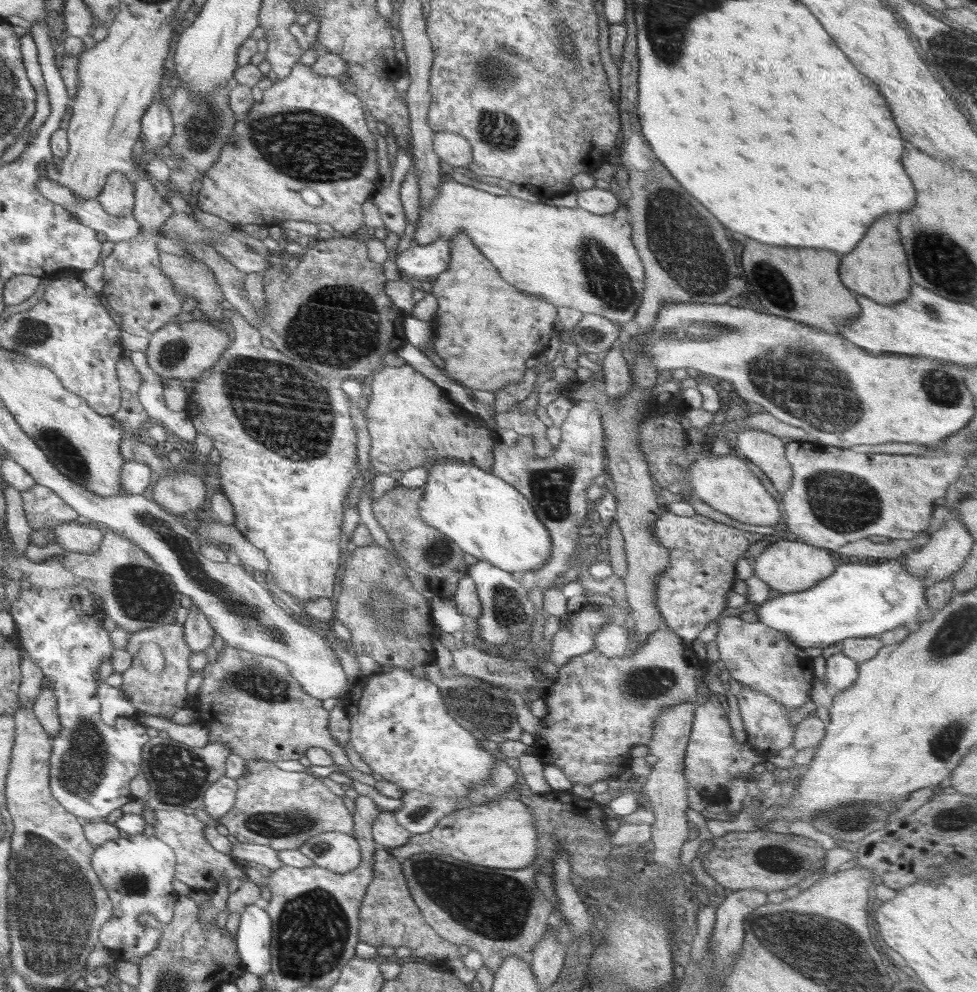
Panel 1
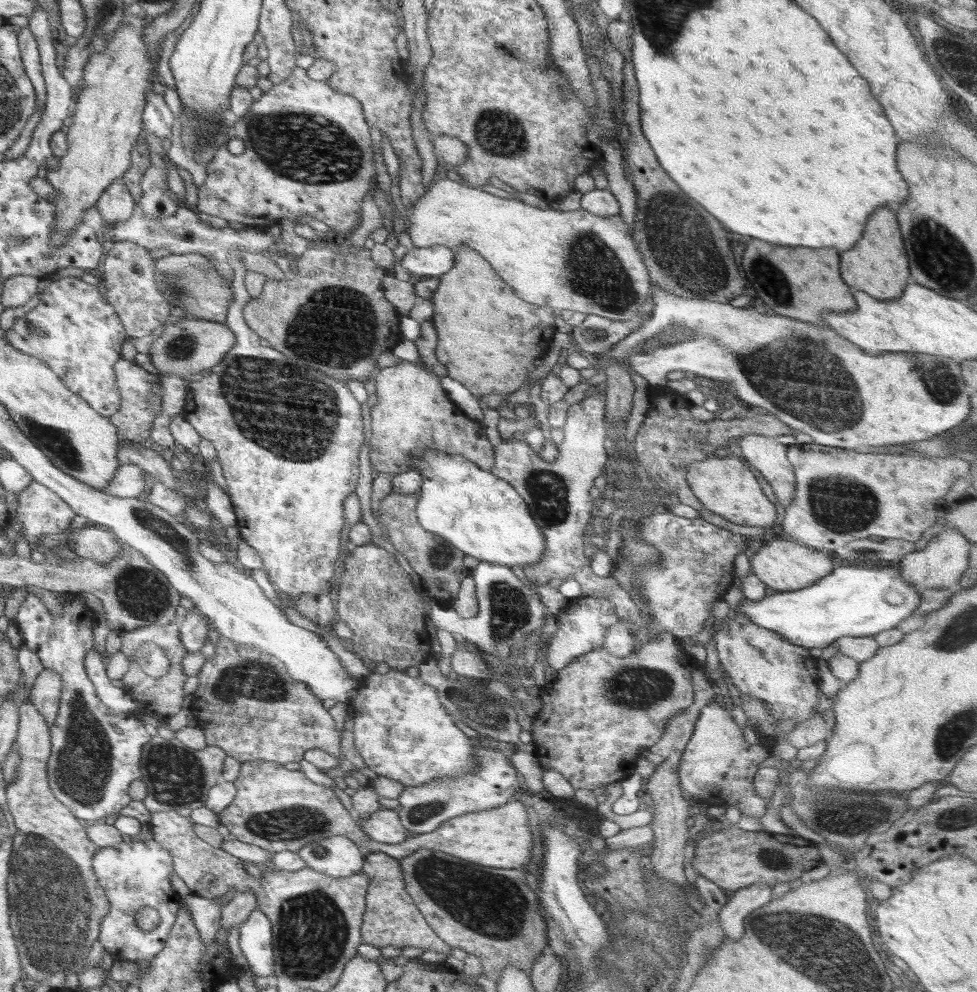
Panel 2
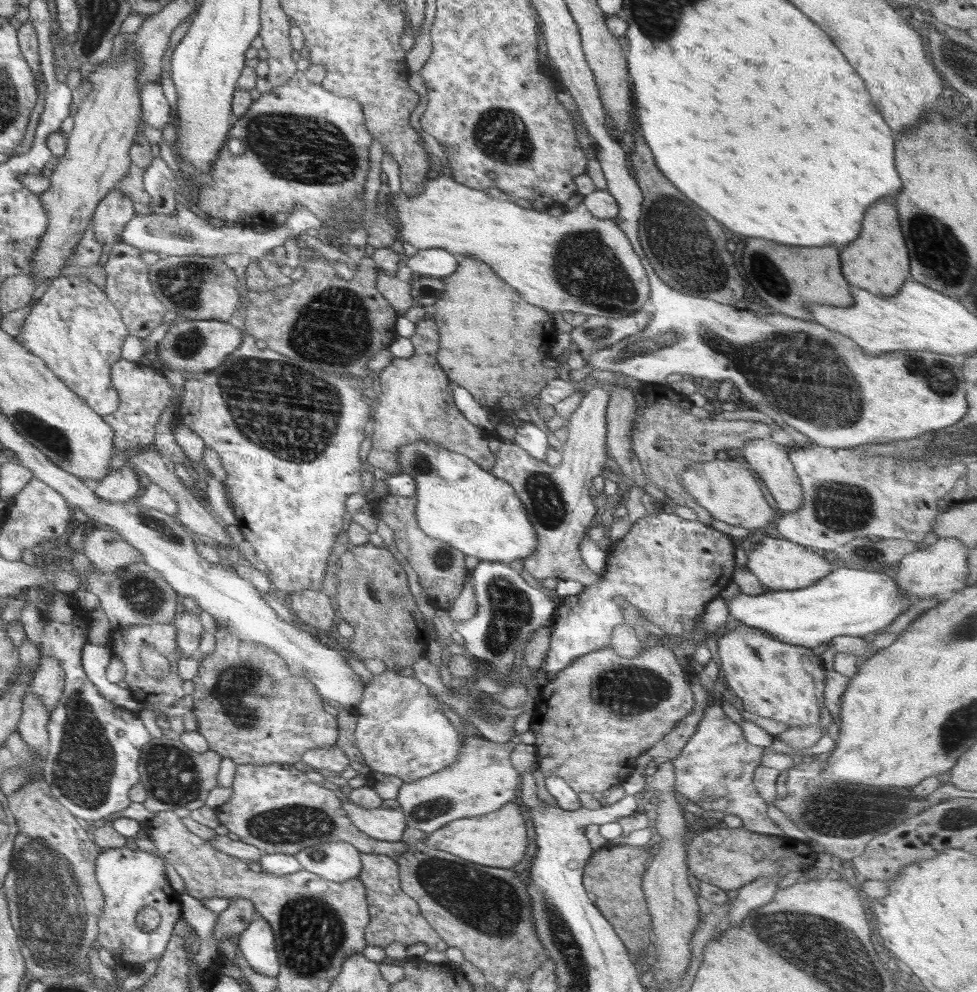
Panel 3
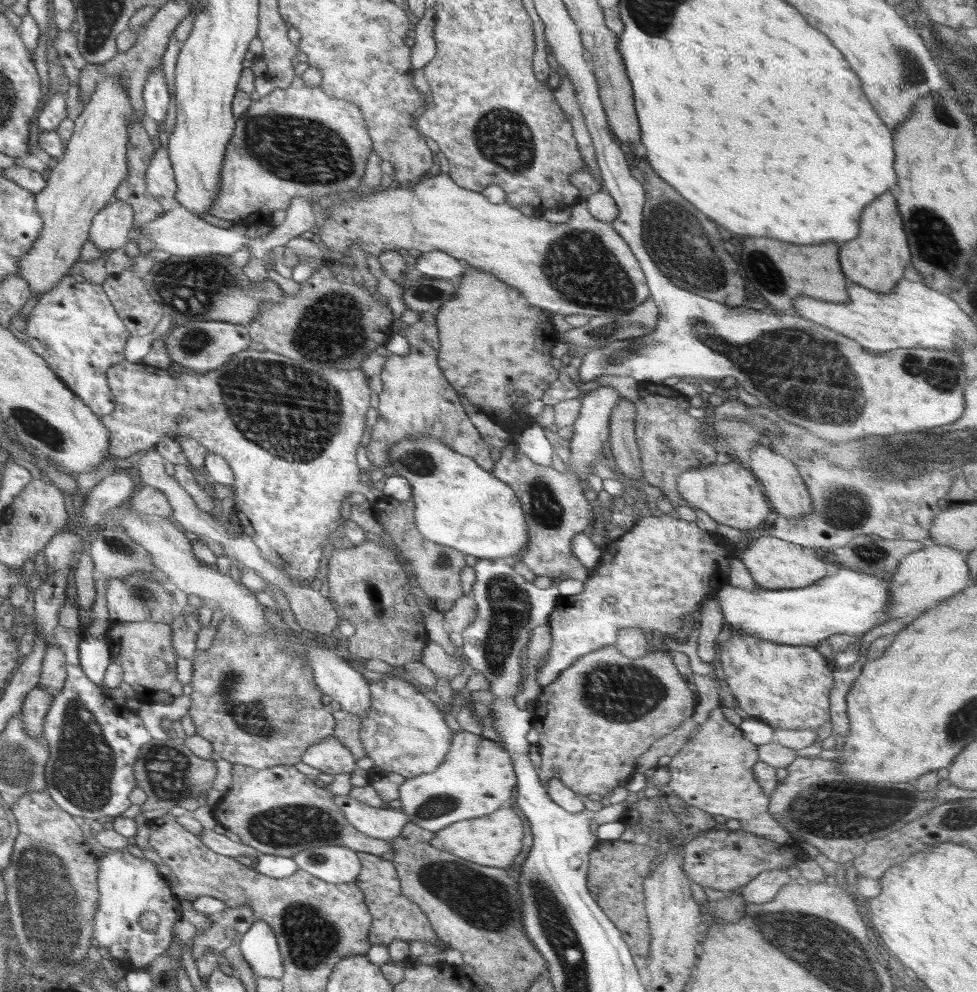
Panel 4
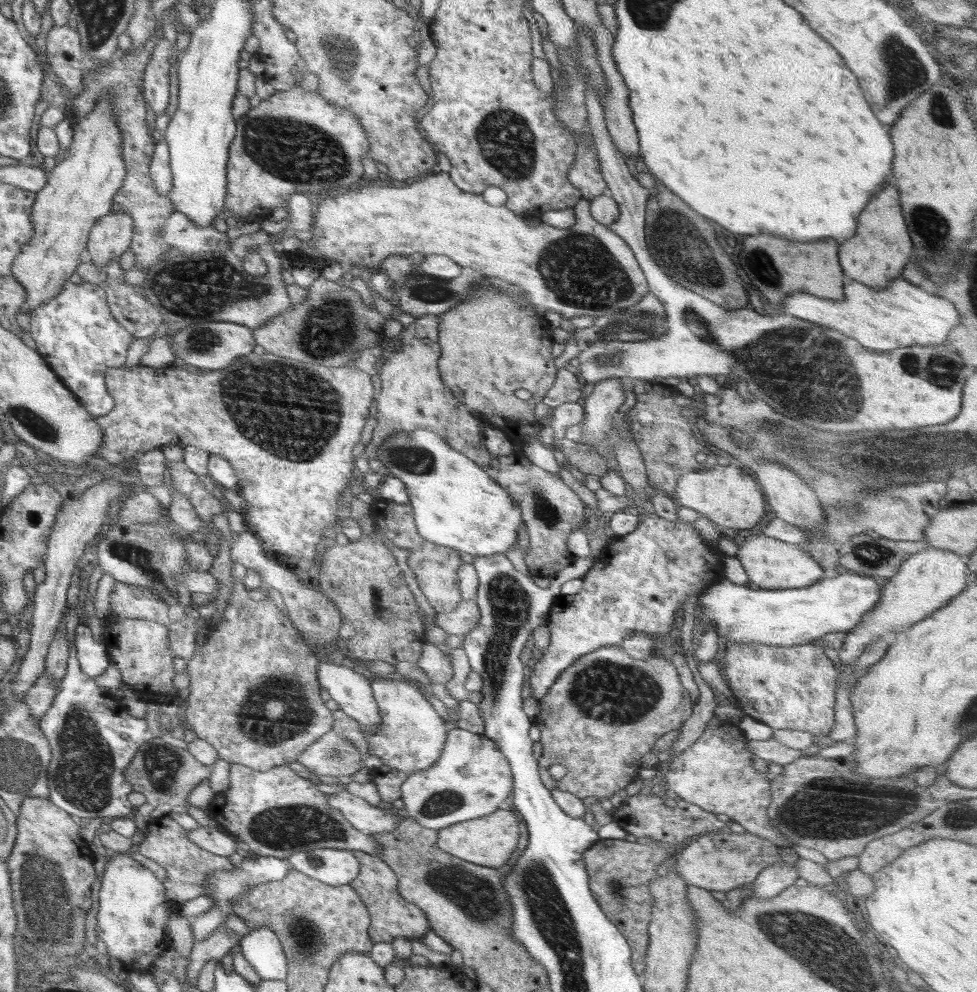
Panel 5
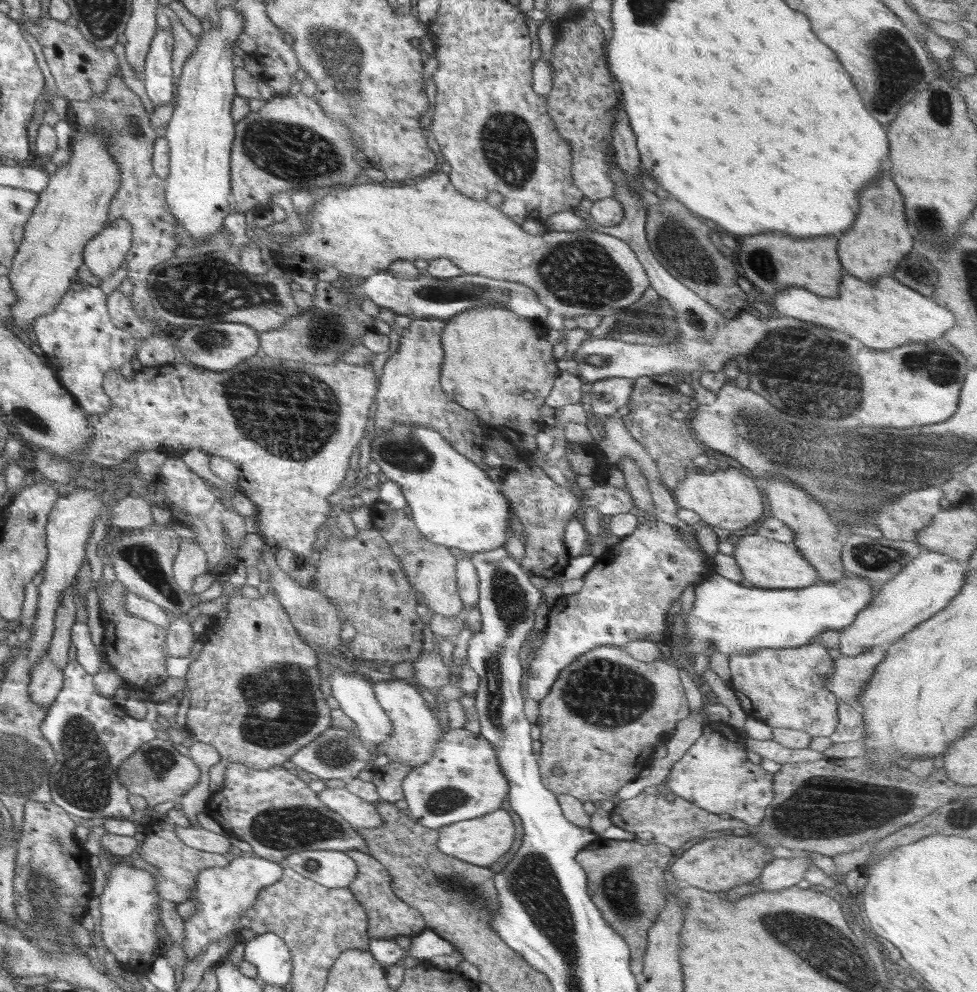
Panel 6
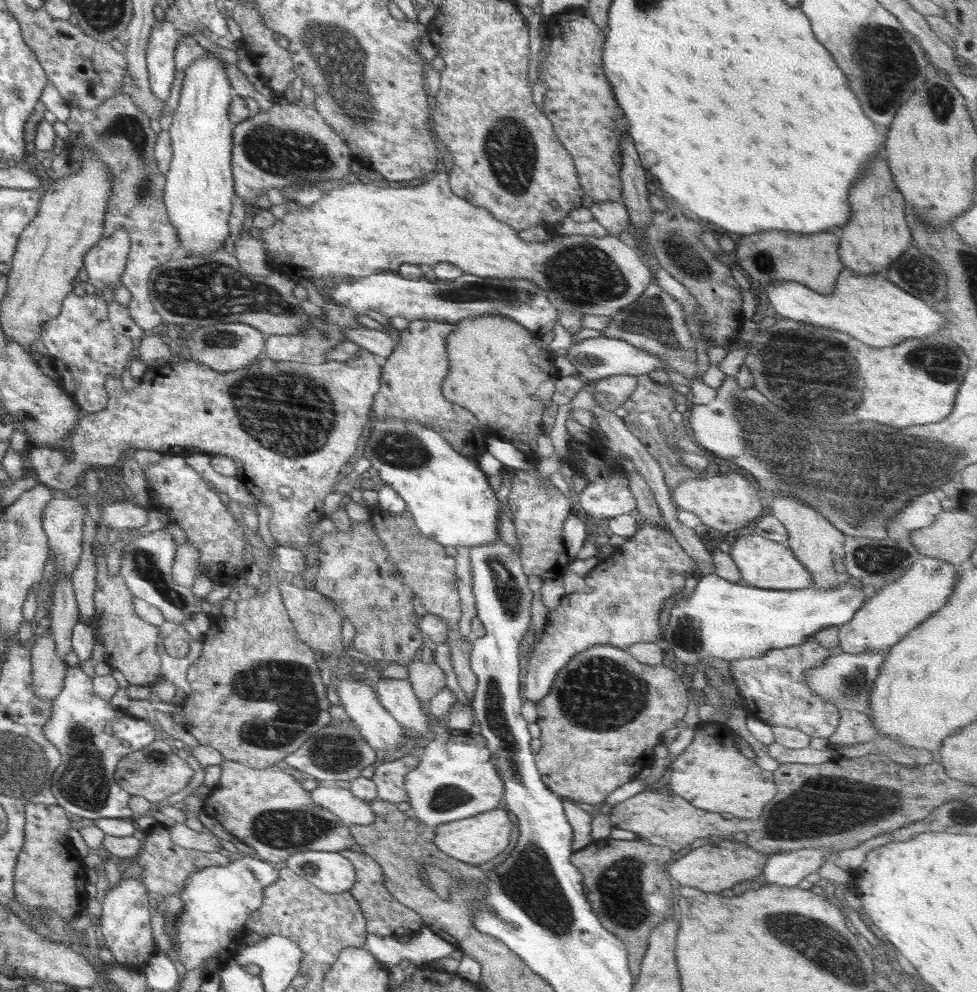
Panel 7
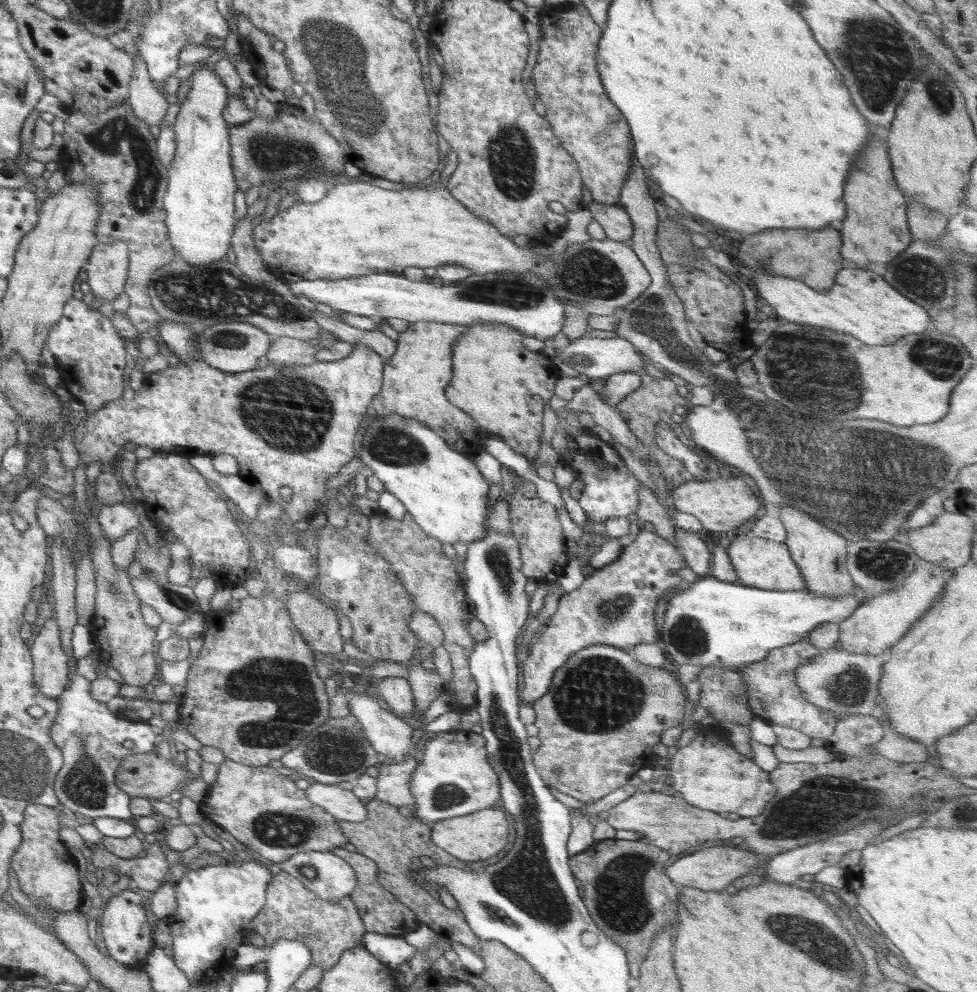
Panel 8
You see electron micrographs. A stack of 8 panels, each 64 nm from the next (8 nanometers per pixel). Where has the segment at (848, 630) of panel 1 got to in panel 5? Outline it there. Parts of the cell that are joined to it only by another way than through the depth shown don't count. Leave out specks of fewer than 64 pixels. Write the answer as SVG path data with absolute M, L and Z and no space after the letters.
M848 570L840 571L834 578L815 582L808 588L786 590L742 586L722 578L698 596L704 611L701 616L702 633L710 627L710 621L714 621L718 637L726 638L726 644L736 641L789 647L812 643L830 632L846 633L856 628L862 618L878 605L881 588L882 581Z

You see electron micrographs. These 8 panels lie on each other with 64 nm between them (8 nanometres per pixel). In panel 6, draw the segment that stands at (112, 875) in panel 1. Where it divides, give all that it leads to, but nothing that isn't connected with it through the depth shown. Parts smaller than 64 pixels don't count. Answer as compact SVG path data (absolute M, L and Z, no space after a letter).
M120 860L110 872L104 892L99 896L100 928L106 951L123 963L126 969L130 962L136 962L139 975L144 974L144 966L164 955L156 936L156 924L161 920L158 905L161 896L156 888L157 880L150 872L133 868L126 860Z

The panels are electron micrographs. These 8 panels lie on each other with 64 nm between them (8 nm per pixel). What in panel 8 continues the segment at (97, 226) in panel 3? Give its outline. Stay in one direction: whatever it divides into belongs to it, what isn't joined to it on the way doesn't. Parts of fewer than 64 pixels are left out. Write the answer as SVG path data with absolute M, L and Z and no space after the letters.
M120 239L105 245L99 243L86 263L89 288L96 302L114 301L125 291L128 277L128 245Z

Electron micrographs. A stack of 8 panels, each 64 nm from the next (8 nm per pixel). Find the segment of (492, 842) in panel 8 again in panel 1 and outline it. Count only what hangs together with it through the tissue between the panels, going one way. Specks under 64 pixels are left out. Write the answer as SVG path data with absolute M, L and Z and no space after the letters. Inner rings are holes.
M246 761L249 773L236 779L236 803L219 824L223 824L230 835L240 843L253 843L276 851L296 850L308 841L308 838L324 832L340 832L353 836L353 816L345 808L343 797L334 794L322 781L305 772L284 771L274 761ZM504 798L491 804L457 810L442 818L429 832L412 835L404 847L386 850L399 860L408 859L416 853L430 852L488 868L526 868L538 854L538 832L532 816L528 805L522 804L520 800Z

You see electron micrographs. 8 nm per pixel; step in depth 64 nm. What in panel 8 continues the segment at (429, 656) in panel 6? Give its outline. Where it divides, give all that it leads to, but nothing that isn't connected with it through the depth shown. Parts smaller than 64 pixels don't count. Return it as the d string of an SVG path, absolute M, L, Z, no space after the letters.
M419 659L410 662L407 681L414 695L414 710L426 710L440 693L444 692L444 678L432 670L422 667Z

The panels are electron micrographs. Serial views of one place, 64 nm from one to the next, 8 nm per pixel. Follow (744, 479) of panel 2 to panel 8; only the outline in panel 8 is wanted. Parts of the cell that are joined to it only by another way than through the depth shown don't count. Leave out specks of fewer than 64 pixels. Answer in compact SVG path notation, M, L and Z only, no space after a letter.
M716 478L716 479L695 479L687 481L675 487L672 493L672 502L677 511L688 513L698 517L702 526L713 536L728 534L730 530L736 530L749 518L752 518L761 509L762 499L759 494L748 488L745 481L740 478Z

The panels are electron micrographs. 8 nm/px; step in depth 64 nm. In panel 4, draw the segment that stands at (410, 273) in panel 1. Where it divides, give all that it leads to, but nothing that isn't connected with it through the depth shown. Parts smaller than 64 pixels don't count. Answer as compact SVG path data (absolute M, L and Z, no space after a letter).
M434 250L432 252L423 252L421 255L418 255L414 268L420 270L420 272L426 276L456 279L464 274L467 264L466 261L456 259L448 253Z

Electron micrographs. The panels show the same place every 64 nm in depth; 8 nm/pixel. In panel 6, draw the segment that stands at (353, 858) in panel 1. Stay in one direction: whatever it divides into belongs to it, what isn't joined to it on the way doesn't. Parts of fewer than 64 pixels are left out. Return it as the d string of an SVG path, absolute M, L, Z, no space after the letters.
M334 850L298 852L282 859L281 864L327 888L346 888L358 873L354 859Z

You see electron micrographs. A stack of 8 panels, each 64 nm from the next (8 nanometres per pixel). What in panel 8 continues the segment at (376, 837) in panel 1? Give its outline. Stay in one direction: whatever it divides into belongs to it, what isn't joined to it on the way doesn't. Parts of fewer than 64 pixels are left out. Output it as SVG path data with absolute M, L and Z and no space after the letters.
M313 782L304 793L310 802L326 810L338 821L364 823L368 819L366 801L354 796L352 791L343 789L338 784Z

